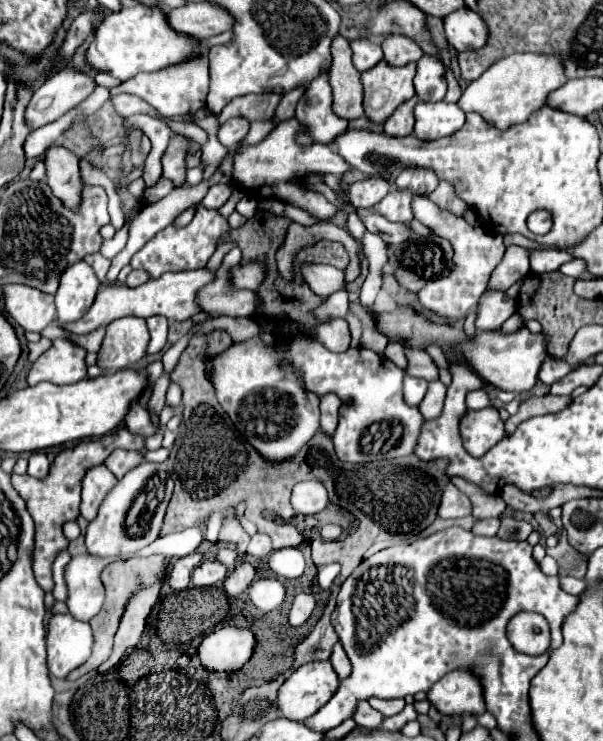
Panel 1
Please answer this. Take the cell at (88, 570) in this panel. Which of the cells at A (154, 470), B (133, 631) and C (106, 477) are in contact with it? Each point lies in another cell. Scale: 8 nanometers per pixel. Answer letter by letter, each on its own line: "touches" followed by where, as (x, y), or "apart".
A: touches (101, 557)
B: apart
C: apart

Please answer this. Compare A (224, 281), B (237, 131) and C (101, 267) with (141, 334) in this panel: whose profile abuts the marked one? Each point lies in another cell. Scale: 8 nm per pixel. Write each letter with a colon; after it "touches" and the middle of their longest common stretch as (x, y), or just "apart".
A: apart
B: apart
C: apart

